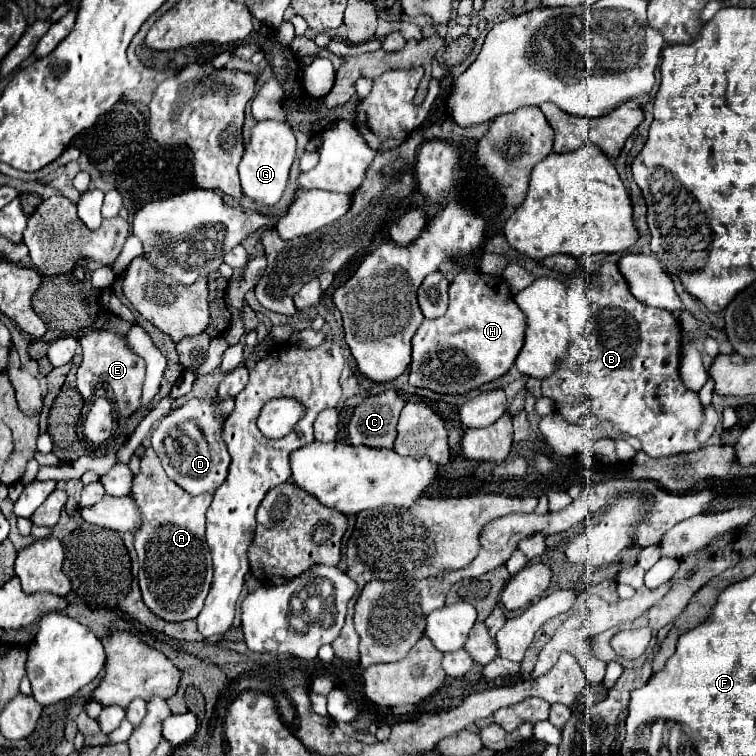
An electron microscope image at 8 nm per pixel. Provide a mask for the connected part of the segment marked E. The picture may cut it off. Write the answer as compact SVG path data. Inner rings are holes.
M88 332L80 338L82 346L82 364L76 372L76 388L80 390L84 400L92 400L96 394L106 392L102 396L108 396L112 404L116 406L120 416L130 416L138 410L138 400L142 394L142 382L146 374L146 362L138 354L134 354L126 340L114 332Z

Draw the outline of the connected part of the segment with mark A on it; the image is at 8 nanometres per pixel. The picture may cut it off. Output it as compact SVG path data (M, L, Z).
M152 448L142 456L132 496L140 504L140 510L144 510L144 526L134 534L134 546L140 560L138 582L144 604L168 622L196 618L212 582L212 558L206 546L206 510L212 496L192 496L182 490L166 476L160 458Z

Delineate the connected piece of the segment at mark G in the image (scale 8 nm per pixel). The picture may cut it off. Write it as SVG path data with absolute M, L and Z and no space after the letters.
M274 120L258 122L252 128L250 144L246 144L246 152L238 166L240 184L242 184L244 194L256 204L274 206L280 200L282 192L286 190L288 172L294 162L294 154L296 154L296 138L286 122L274 122Z

